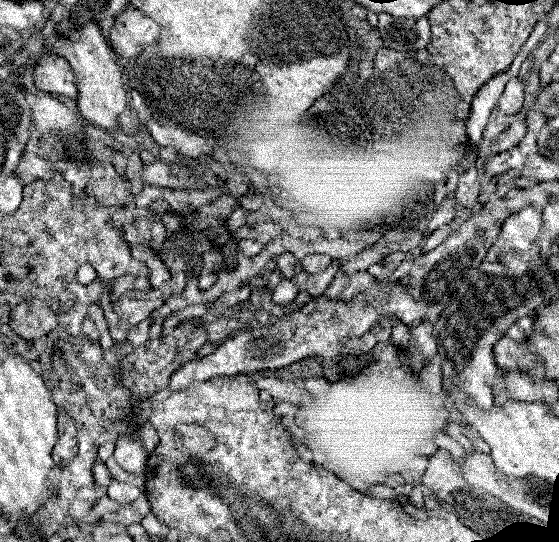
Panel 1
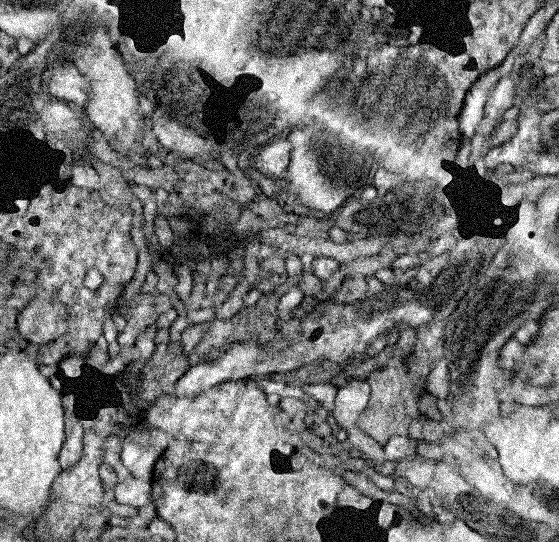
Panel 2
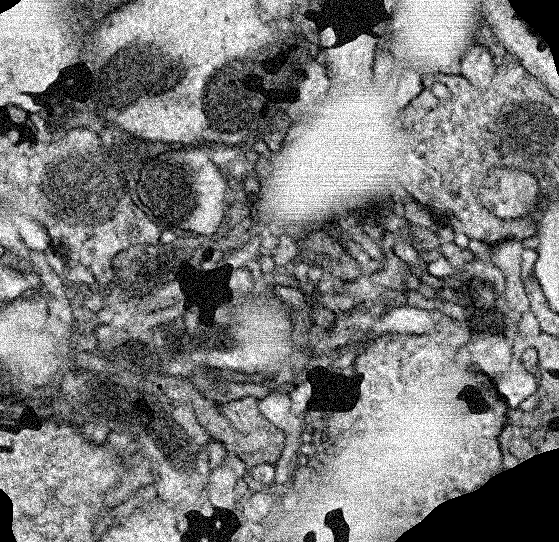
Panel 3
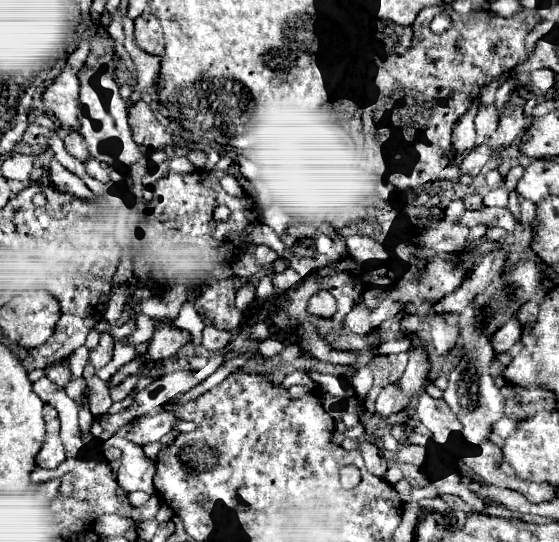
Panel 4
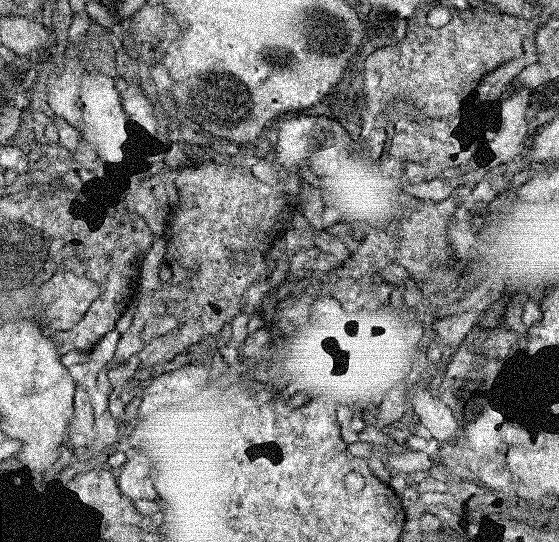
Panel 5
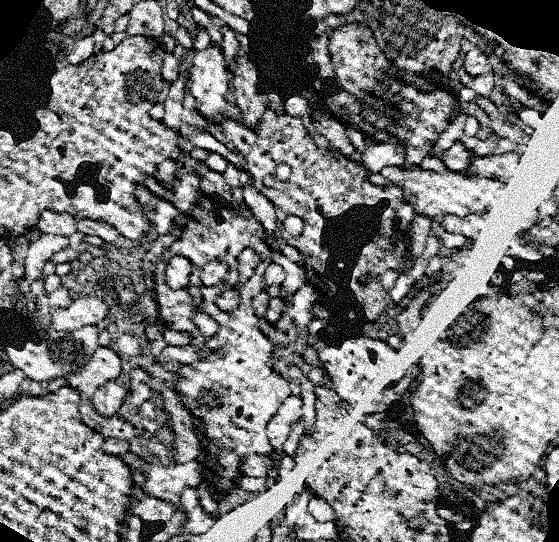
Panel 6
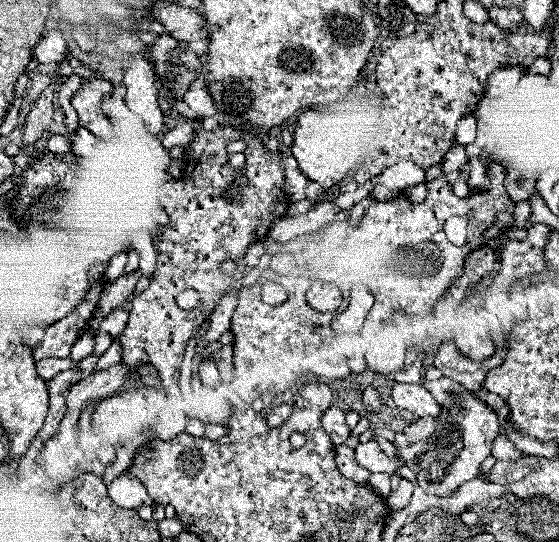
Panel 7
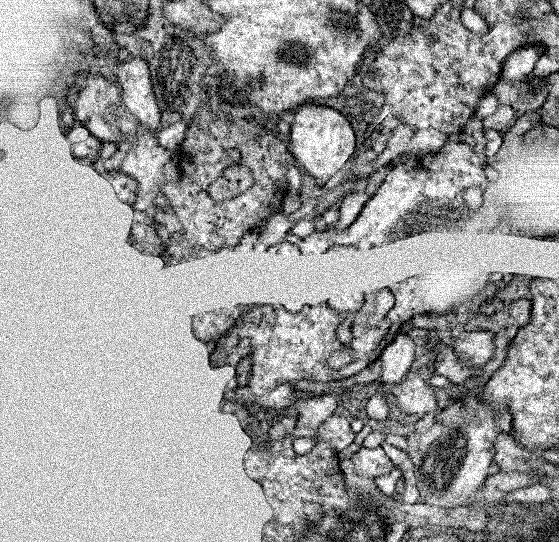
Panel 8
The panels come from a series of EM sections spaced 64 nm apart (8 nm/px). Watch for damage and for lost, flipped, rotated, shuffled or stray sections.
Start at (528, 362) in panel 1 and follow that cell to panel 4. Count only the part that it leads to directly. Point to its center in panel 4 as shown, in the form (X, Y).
(503, 341)

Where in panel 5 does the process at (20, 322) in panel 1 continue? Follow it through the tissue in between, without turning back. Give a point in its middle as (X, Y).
(62, 301)

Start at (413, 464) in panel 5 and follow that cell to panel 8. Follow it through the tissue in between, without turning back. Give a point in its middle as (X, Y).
(368, 463)

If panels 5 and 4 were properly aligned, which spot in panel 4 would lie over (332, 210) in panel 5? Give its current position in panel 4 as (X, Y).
(302, 224)

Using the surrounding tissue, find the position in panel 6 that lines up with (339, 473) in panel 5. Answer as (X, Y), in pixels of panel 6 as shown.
(55, 198)

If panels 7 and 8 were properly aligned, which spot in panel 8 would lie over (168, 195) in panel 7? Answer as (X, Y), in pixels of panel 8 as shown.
(164, 193)

